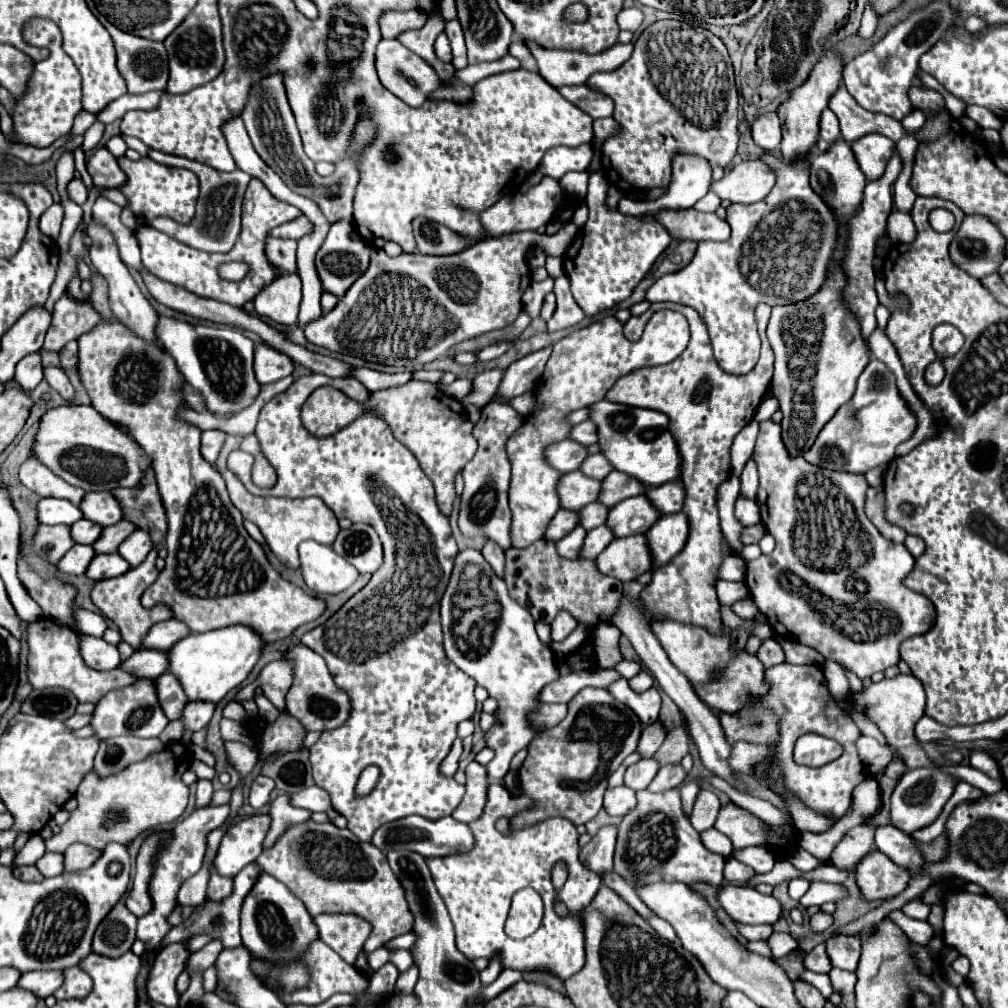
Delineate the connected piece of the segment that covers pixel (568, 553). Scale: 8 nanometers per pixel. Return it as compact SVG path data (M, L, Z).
M577 526L577 530L571 530L565 538L561 538L561 540L557 542L557 552L559 552L563 558L571 558L571 560L577 558L585 534L587 534L587 530L581 528L581 526Z

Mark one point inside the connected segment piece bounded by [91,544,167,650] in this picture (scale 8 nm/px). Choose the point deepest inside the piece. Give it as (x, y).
(118, 598)

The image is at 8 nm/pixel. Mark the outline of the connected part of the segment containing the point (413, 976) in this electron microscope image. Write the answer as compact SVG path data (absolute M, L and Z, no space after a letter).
M411 966L409 972L399 974L399 980L395 984L395 990L401 992L401 994L413 994L415 982L417 982L417 966Z

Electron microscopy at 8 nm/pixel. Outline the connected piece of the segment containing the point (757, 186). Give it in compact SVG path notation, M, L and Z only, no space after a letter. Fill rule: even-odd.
M761 160L741 162L725 172L725 176L711 184L711 190L729 202L753 204L763 200L775 184L773 170Z

